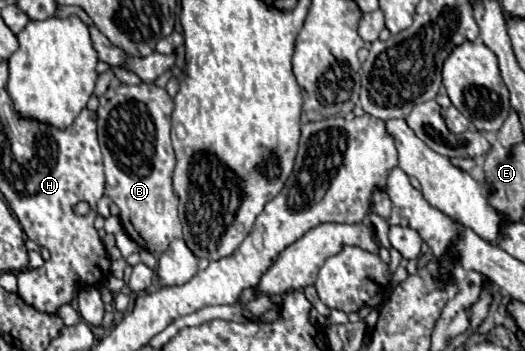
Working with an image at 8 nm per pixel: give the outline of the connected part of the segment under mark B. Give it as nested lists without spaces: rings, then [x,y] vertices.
[[[154,83],[140,85],[110,85],[108,91],[100,97],[98,107],[98,143],[104,157],[106,169],[106,195],[118,205],[122,227],[142,249],[162,255],[172,239],[182,237],[182,223],[178,219],[178,199],[172,191],[172,171],[176,165],[174,151],[170,145],[170,115],[174,101],[166,89],[156,87]]]

